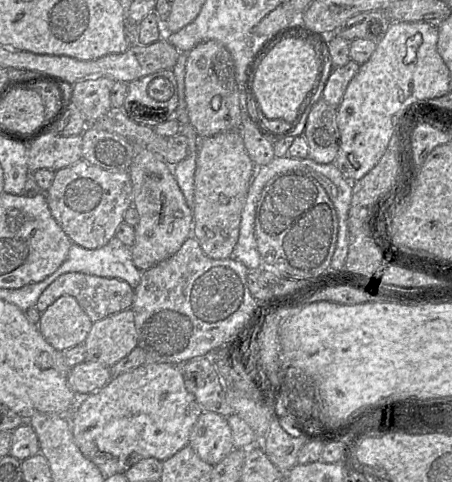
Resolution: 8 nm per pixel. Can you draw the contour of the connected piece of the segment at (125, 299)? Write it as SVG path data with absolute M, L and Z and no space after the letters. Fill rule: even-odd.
M67 272L59 276L42 292L35 306L42 313L63 295L73 296L94 323L110 315L130 309L134 300L134 289L126 281L120 279Z

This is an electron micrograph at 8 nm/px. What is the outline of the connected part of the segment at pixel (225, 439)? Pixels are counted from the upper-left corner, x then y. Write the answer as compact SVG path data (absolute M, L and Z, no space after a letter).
M202 412L194 424L188 444L204 462L215 466L234 449L227 421L213 412Z

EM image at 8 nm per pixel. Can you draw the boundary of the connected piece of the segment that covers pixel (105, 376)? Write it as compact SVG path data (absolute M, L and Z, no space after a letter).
M83 362L71 368L68 383L77 395L88 395L103 388L112 379L110 367L98 362Z

